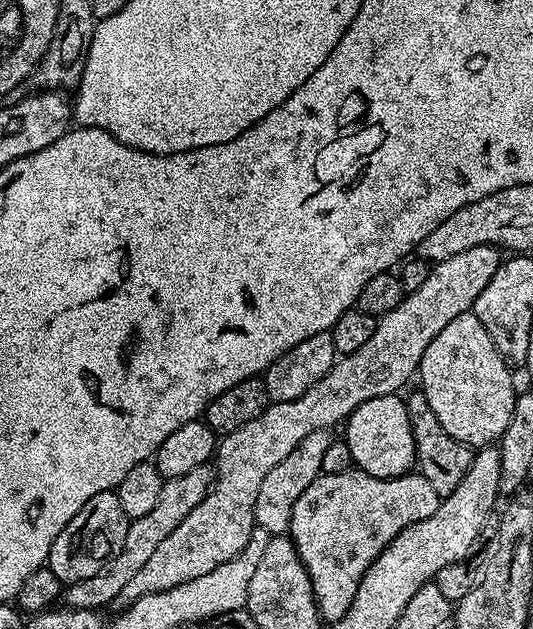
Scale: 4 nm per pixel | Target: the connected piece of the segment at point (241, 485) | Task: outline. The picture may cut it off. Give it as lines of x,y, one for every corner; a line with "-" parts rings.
478,245
474,249
466,249
466,253
454,253
454,257
446,257
446,261
435,264
429,270
426,282
419,289
405,294
398,309
390,309
390,313
386,313
377,320
374,334
366,341
366,344
356,349
354,353
337,358
330,373
326,373
326,377
322,377
322,381
318,381
318,385
314,385
306,393
302,393
302,397
298,397
294,401
269,402
265,411
258,417
254,417
254,421
246,421
246,425
242,425
242,429
234,429
229,435
223,436
217,442
214,452
215,475
212,490
190,512
190,517
186,517
186,521
182,521
178,525
178,529
174,529
174,533
170,533
170,537
162,537
158,549
154,549
153,555
146,560
146,565
142,565
142,569
138,569
138,573
134,573
134,577
130,577
130,581
126,581
122,593
118,593
118,597
112,599
111,606
123,609
150,593
162,593
166,589
174,589
174,585
194,581
194,577
202,577
202,573
210,573
210,569
218,569
218,565
228,563
238,553
242,553
242,549
246,549
256,527
254,501
258,501
258,489
262,486
262,477
266,477
266,473
270,473
270,469
274,469
274,465
278,465
278,461
283,461
288,454
294,453
294,449
298,445
298,441
302,441
302,437
315,431
335,428
335,423
343,424
352,411
358,405
362,405
363,401
397,394
402,390
400,388
409,381
410,377
413,378
417,374
426,346
430,345
430,341
450,321
454,321
454,317
471,312
474,301
478,301
478,293
482,293
482,289
486,289
490,277
494,277
494,273
498,273
501,262
501,248
492,245

